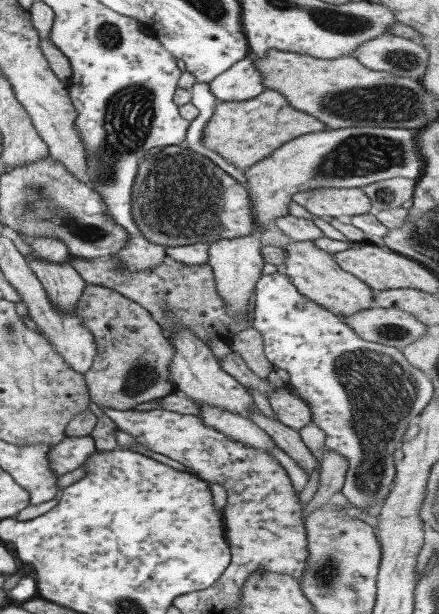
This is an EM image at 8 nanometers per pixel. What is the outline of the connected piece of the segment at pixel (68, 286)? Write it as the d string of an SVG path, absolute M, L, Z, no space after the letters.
M31 251L24 256L28 266L46 292L51 305L57 311L74 311L79 296L85 288L83 279L66 262L51 263L31 256Z

